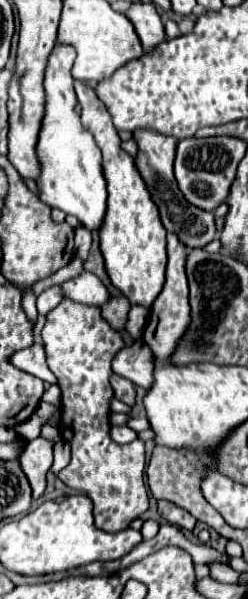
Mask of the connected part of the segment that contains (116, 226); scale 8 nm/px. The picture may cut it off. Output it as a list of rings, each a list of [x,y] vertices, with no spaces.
[[[74,83],[74,87],[76,87],[78,103],[82,107],[82,123],[94,135],[96,145],[100,147],[104,157],[102,165],[108,181],[108,207],[98,235],[100,235],[100,251],[104,257],[106,273],[112,285],[122,291],[122,295],[130,301],[130,305],[152,307],[165,282],[167,231],[148,195],[148,189],[144,187],[144,181],[140,181],[140,173],[136,171],[134,157],[130,157],[120,147],[120,137],[112,125],[112,119],[104,103],[96,99],[92,87],[86,87],[84,83]]]

